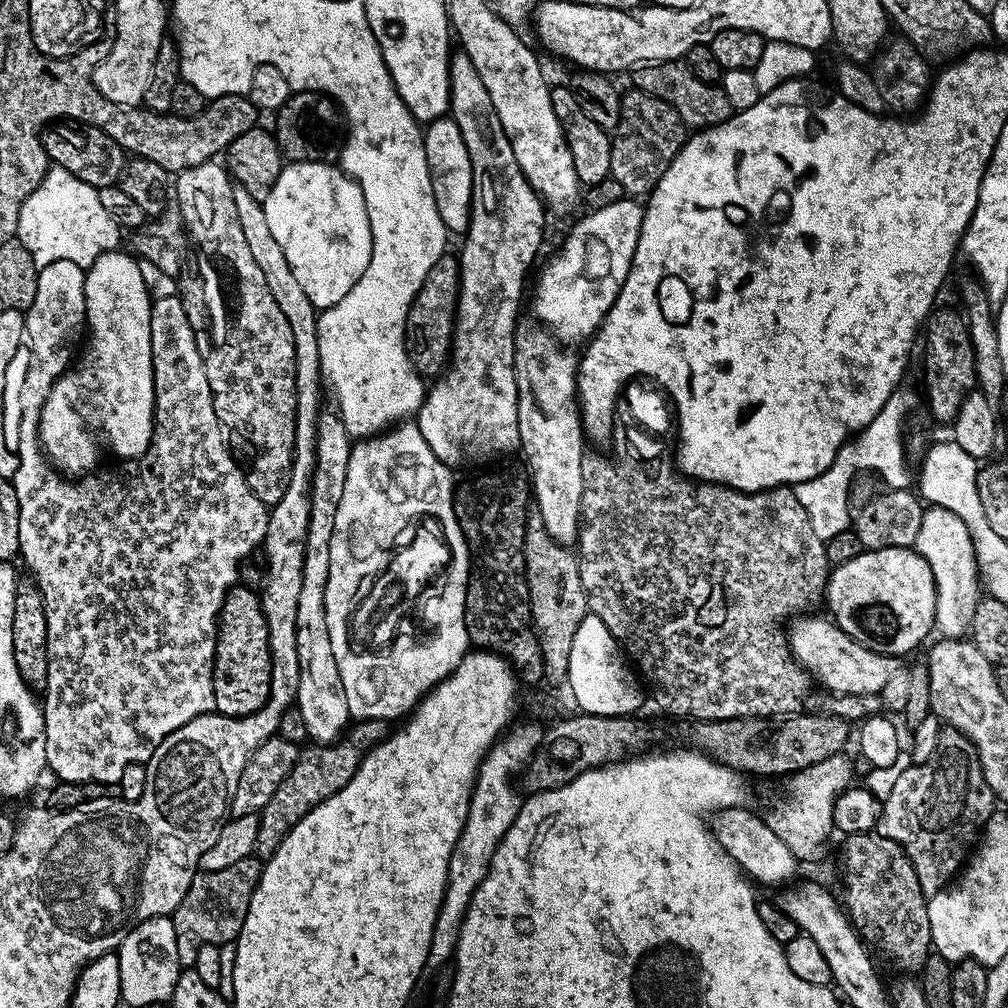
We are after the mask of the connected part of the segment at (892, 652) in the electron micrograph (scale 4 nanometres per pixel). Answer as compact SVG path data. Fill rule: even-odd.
M915 547L865 550L829 571L827 604L831 619L854 642L883 656L903 658L927 638L936 623L934 574Z

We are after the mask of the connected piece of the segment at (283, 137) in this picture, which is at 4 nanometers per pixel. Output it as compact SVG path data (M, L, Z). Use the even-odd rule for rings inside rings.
M293 92L288 101L275 113L276 145L280 147L283 159L339 161L346 139L346 121L339 104L323 92Z

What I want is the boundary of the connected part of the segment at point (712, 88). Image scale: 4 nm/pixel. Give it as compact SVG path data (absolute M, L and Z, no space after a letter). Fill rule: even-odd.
M683 59L662 60L655 64L646 64L637 67L631 76L633 80L631 83L637 89L661 99L662 102L669 103L689 129L713 128L734 115L734 109L730 106L730 98L726 98L723 87L702 82L702 78L692 73Z

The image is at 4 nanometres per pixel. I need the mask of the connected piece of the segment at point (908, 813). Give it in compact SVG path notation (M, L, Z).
M944 726L930 760L921 764L909 763L902 778L894 782L894 790L890 790L888 797L882 801L878 831L881 836L898 842L898 846L906 850L914 866L914 874L918 874L918 886L922 886L925 896L930 897L941 892L961 871L984 831L984 823L991 818L997 804L997 798L982 774L974 745L958 729Z

